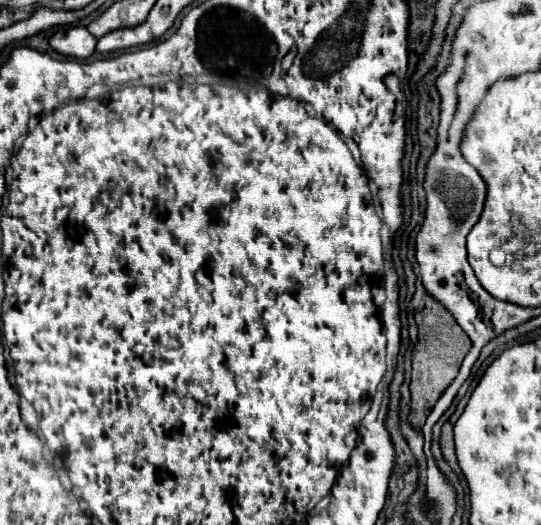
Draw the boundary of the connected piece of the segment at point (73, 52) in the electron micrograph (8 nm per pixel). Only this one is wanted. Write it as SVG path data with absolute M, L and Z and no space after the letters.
M70 27L54 33L50 47L64 57L88 59L96 51L96 37L92 37L86 27Z

